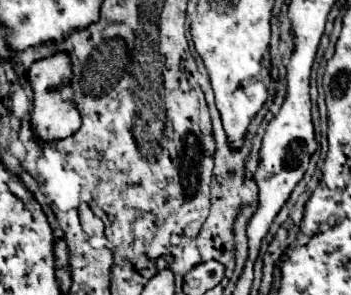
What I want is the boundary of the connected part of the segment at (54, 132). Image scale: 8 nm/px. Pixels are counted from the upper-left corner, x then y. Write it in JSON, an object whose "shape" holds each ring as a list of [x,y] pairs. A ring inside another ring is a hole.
{"shape":[[[57,53],[49,59],[41,59],[31,65],[29,73],[29,83],[33,89],[33,109],[31,109],[31,125],[33,125],[33,137],[41,143],[51,143],[65,139],[73,135],[81,127],[81,115],[75,103],[63,101],[59,95],[59,89],[63,85],[69,85],[71,81],[71,63],[67,53]]]}

